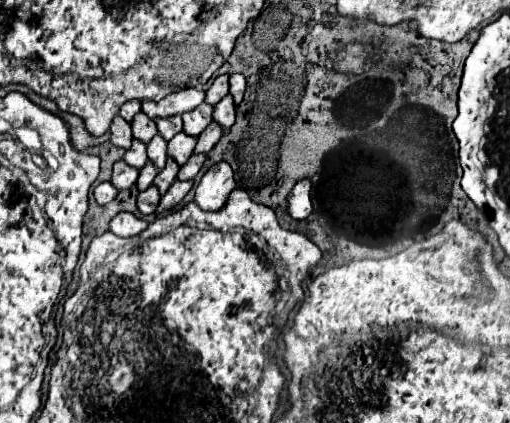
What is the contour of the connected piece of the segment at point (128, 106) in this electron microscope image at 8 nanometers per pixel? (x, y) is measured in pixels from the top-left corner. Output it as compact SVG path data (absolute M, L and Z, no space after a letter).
M132 100L132 102L126 102L122 108L120 108L120 116L126 120L126 122L132 122L132 118L140 112L140 102L138 100Z

